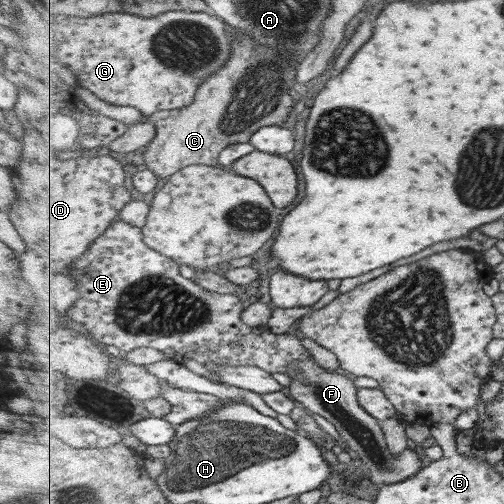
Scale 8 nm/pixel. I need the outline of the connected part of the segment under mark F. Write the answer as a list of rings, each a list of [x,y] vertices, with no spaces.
[[[305,360],[303,364],[293,364],[286,374],[292,378],[286,392],[298,404],[323,416],[334,425],[342,440],[358,455],[358,464],[369,472],[373,483],[387,485],[410,479],[426,465],[426,459],[417,449],[407,449],[401,454],[390,451],[381,422],[357,402],[358,388],[353,384],[352,376],[344,372],[337,374],[337,372],[325,370],[313,360],[309,362]]]

